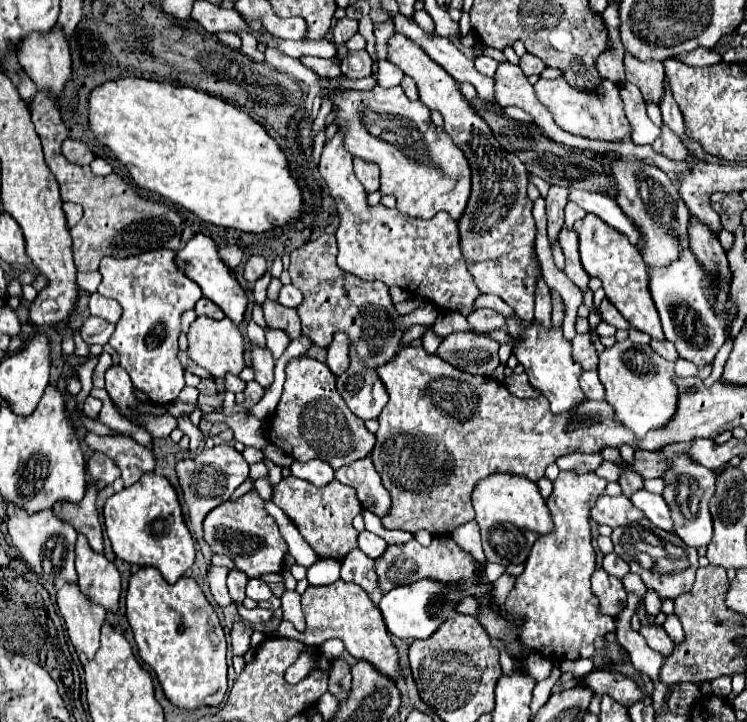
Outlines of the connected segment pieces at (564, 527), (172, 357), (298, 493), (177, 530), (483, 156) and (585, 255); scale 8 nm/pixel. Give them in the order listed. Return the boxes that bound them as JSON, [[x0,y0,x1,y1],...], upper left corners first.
[[505,473,615,661],[97,249,201,404],[273,477,361,563],[103,473,195,583],[387,33,539,321],[575,215,665,341]]

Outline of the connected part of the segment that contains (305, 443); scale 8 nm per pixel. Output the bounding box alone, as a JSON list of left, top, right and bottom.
[269,357,375,471]

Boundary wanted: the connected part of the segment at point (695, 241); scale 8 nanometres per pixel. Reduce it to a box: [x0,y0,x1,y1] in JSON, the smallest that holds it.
[687,215,731,305]

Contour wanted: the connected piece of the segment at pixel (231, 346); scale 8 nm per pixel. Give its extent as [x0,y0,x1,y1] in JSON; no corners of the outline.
[187,317,245,377]

